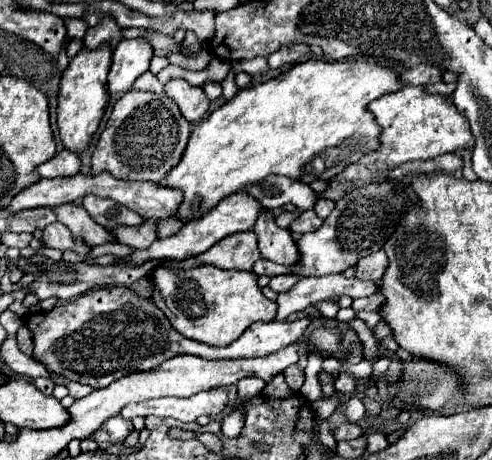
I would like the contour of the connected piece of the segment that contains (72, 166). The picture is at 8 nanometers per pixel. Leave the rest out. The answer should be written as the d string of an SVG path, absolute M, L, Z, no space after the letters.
M62 150L58 152L52 160L40 164L36 168L36 172L40 174L40 178L60 178L60 176L74 176L80 170L80 158L76 152L72 150Z

